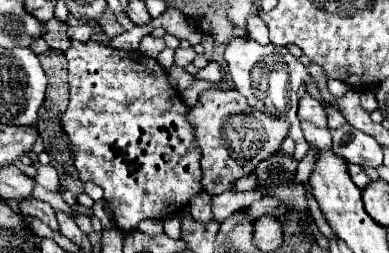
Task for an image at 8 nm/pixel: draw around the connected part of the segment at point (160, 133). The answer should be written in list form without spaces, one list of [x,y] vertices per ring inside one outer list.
[[[89,39],[89,41],[71,41],[65,57],[67,57],[67,63],[69,63],[71,97],[69,97],[67,109],[61,113],[61,127],[63,127],[63,131],[65,131],[65,135],[67,135],[69,143],[71,143],[71,149],[73,149],[73,155],[75,155],[75,167],[79,171],[81,181],[93,181],[99,187],[103,187],[103,191],[105,191],[103,199],[107,201],[107,205],[113,211],[113,221],[125,233],[137,231],[137,225],[143,219],[165,219],[165,217],[181,211],[189,203],[191,197],[195,197],[197,193],[203,191],[203,187],[201,187],[201,165],[199,165],[201,163],[201,153],[193,145],[193,125],[187,121],[189,107],[181,99],[181,95],[169,85],[165,69],[153,57],[145,57],[145,55],[141,55],[137,51],[129,51],[129,53],[119,51],[119,49],[113,49],[111,45],[101,45],[101,43],[93,41],[93,39]]]

